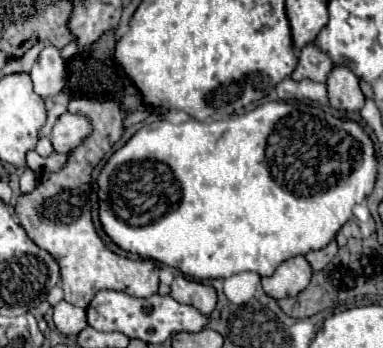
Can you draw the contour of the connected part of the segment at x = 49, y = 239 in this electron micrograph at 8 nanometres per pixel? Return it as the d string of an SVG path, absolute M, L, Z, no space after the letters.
M74 96L68 102L72 114L84 114L92 120L92 136L86 138L72 154L68 164L54 174L42 174L32 194L22 194L16 204L16 214L28 236L44 250L48 250L60 264L64 300L86 308L100 290L120 290L130 296L148 298L158 292L158 264L154 260L132 260L114 254L98 236L92 222L90 190L92 170L104 154L124 136L126 112L118 100L98 100L88 96Z

